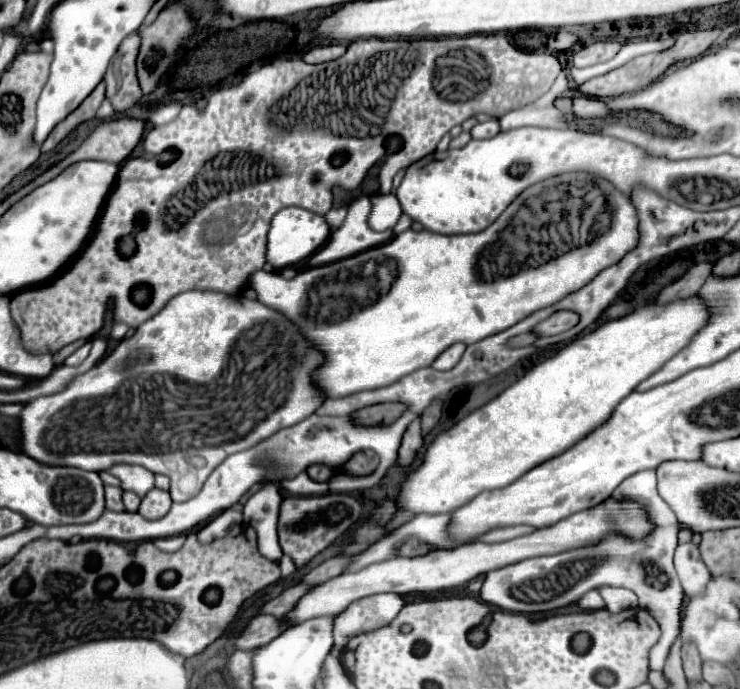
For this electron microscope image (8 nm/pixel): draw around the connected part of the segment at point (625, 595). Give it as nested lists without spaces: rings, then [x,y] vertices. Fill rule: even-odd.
[[[602,585],[602,587],[598,587],[598,593],[602,595],[606,609],[612,613],[618,613],[618,611],[628,609],[628,607],[638,607],[638,597],[630,589]]]

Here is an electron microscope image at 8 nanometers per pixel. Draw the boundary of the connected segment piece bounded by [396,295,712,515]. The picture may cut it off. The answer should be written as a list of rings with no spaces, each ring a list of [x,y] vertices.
[[[700,295],[676,299],[668,305],[648,303],[570,341],[558,353],[546,357],[530,371],[526,371],[524,377],[520,377],[492,401],[472,411],[468,417],[460,419],[450,429],[436,435],[434,441],[428,445],[424,461],[416,469],[412,469],[400,483],[396,509],[408,511],[412,515],[452,513],[454,509],[470,503],[476,495],[508,487],[532,467],[564,453],[596,427],[604,425],[618,407],[618,403],[628,397],[638,387],[638,383],[662,369],[666,361],[682,351],[690,343],[690,339],[708,325],[710,315],[710,307]]]

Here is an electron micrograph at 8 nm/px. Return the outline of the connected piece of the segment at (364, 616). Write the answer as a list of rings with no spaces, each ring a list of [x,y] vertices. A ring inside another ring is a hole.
[[[378,593],[350,603],[334,619],[334,649],[338,649],[338,657],[350,637],[388,625],[402,607],[404,601],[398,593]]]

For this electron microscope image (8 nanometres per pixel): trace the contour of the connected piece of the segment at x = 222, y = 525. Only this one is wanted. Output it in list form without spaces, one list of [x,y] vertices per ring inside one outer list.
[[[227,509],[215,517],[207,526],[197,533],[198,540],[203,544],[211,543],[216,539],[225,537],[228,529],[238,523],[235,513]]]

